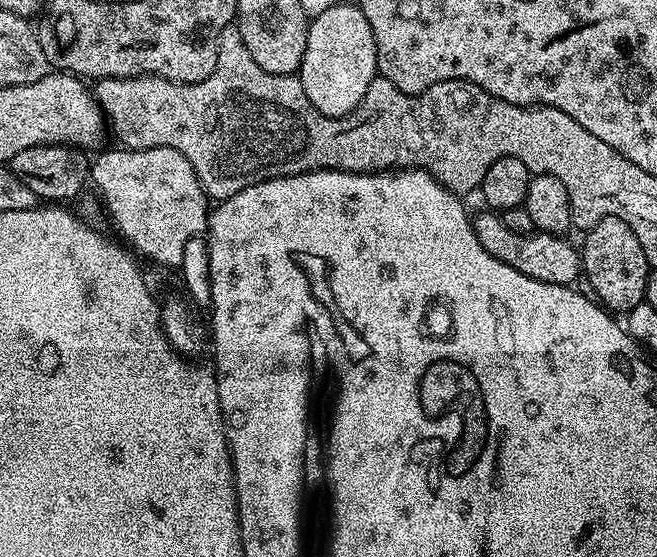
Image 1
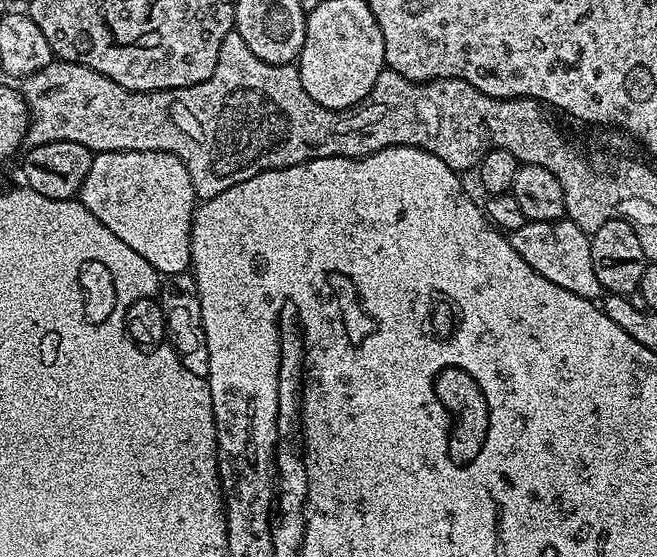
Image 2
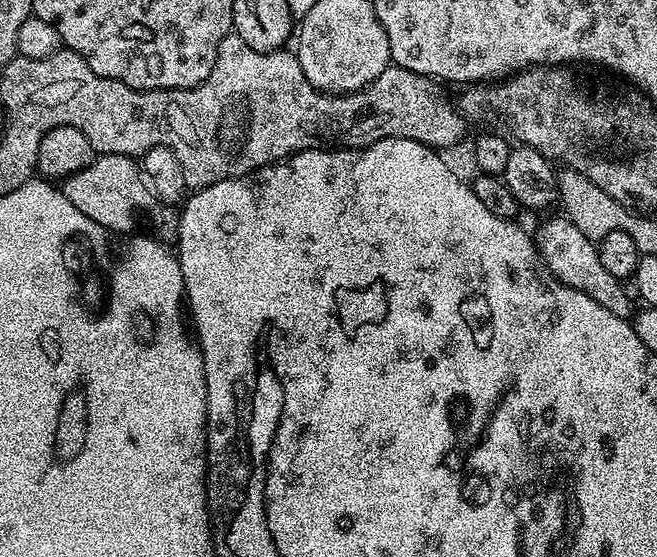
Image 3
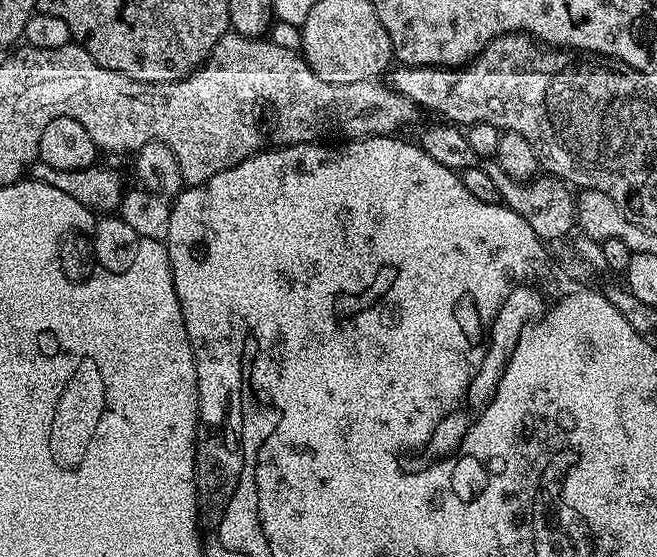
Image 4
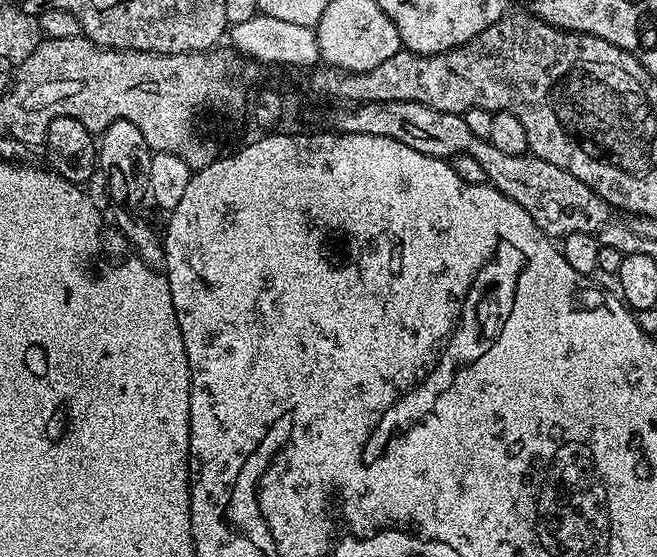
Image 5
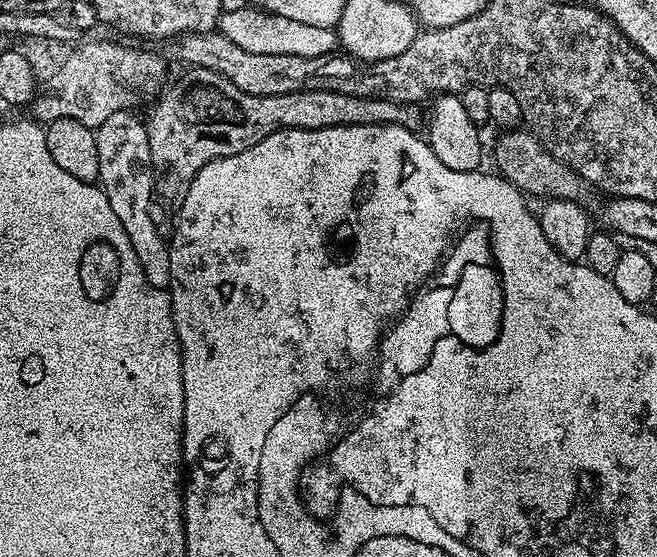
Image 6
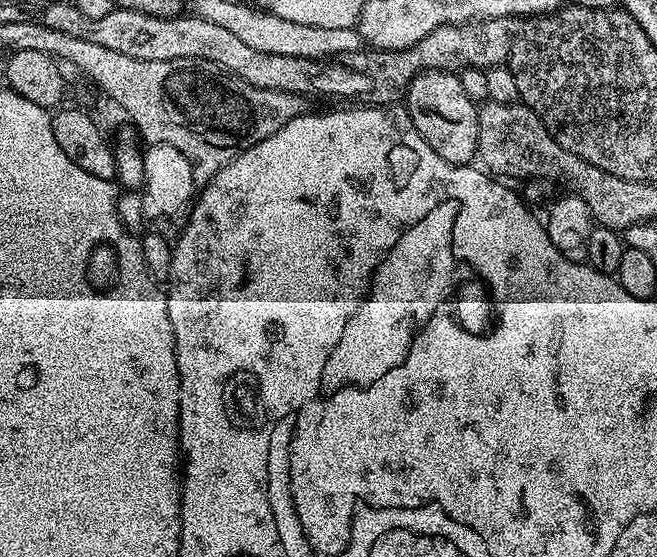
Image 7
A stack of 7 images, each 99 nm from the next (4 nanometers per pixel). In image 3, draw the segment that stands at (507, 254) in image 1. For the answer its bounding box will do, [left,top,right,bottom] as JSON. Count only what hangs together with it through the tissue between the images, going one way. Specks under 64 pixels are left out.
[534,214,633,320]

